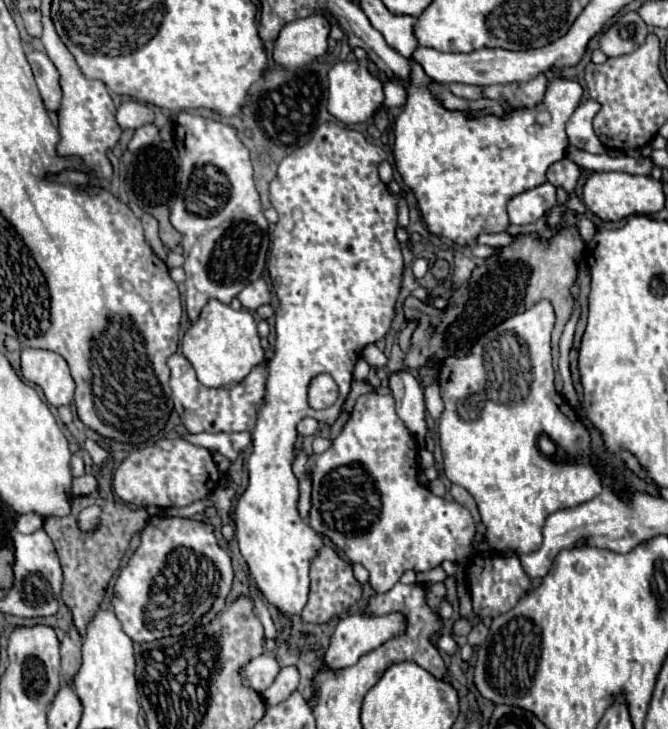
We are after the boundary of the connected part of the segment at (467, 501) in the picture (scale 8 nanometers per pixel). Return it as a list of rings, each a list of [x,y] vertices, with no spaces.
[[[452,485],[450,493],[452,493],[452,497],[454,497],[456,501],[460,501],[464,507],[468,507],[468,511],[472,511],[472,515],[478,513],[478,511],[476,511],[476,501],[474,501],[474,497],[472,497],[464,487],[460,487],[460,485]]]

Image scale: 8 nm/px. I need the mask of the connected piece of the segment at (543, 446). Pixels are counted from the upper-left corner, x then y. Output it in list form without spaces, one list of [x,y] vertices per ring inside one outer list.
[[[541,435],[539,437],[538,446],[546,457],[556,457],[556,455],[558,455],[557,445],[546,435]]]

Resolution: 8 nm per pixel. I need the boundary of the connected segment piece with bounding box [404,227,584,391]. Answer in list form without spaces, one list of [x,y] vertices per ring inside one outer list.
[[[562,227],[550,241],[540,241],[536,235],[522,235],[512,245],[498,249],[492,257],[484,261],[484,265],[472,271],[468,283],[458,287],[448,299],[446,309],[436,309],[434,305],[426,305],[416,297],[406,297],[404,315],[406,319],[416,317],[420,327],[412,335],[412,347],[406,357],[406,365],[410,369],[418,369],[426,361],[446,357],[464,357],[470,353],[474,341],[478,341],[486,331],[500,325],[514,313],[522,313],[528,307],[536,305],[542,299],[548,299],[556,313],[556,325],[552,331],[552,357],[556,369],[556,389],[562,389],[562,379],[558,375],[558,339],[562,329],[572,313],[572,295],[570,287],[576,281],[576,261],[582,255],[584,241],[578,235],[576,227]]]

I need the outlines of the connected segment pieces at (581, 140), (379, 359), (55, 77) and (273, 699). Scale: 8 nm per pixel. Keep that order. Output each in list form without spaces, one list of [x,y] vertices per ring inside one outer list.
[[[590,99],[586,103],[578,105],[578,109],[568,119],[568,125],[566,125],[570,145],[580,147],[588,153],[606,153],[606,147],[602,145],[602,141],[596,137],[596,133],[592,129],[592,119],[598,113],[598,109],[600,109],[600,105]]]
[[[368,345],[364,351],[362,351],[362,359],[366,359],[368,361],[368,365],[372,365],[372,367],[384,367],[386,365],[386,357],[384,357],[384,353],[380,351],[380,349],[376,349],[376,345]]]
[[[28,51],[28,63],[34,71],[36,85],[40,89],[40,95],[42,95],[42,101],[44,101],[46,109],[48,111],[58,111],[60,109],[60,99],[62,99],[58,69],[48,59],[48,55],[40,53],[40,51]]]
[[[296,665],[282,667],[280,675],[278,675],[276,681],[270,685],[270,689],[266,689],[266,691],[262,693],[262,697],[264,697],[264,701],[266,701],[266,707],[276,705],[276,703],[282,703],[282,701],[298,687],[298,681],[300,681],[300,673],[298,673]]]

